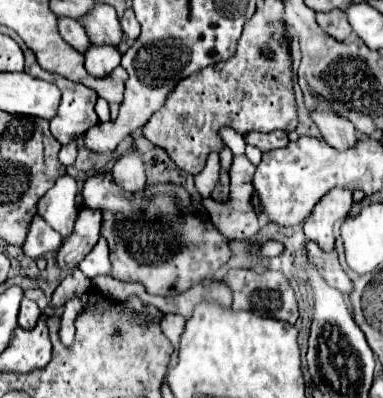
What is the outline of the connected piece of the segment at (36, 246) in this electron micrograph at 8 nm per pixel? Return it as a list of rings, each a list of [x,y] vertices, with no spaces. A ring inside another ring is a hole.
[[[38,216],[32,220],[30,230],[28,230],[28,238],[24,242],[22,252],[30,258],[44,258],[50,252],[58,250],[62,244],[62,236],[56,234],[54,230],[50,230]]]

